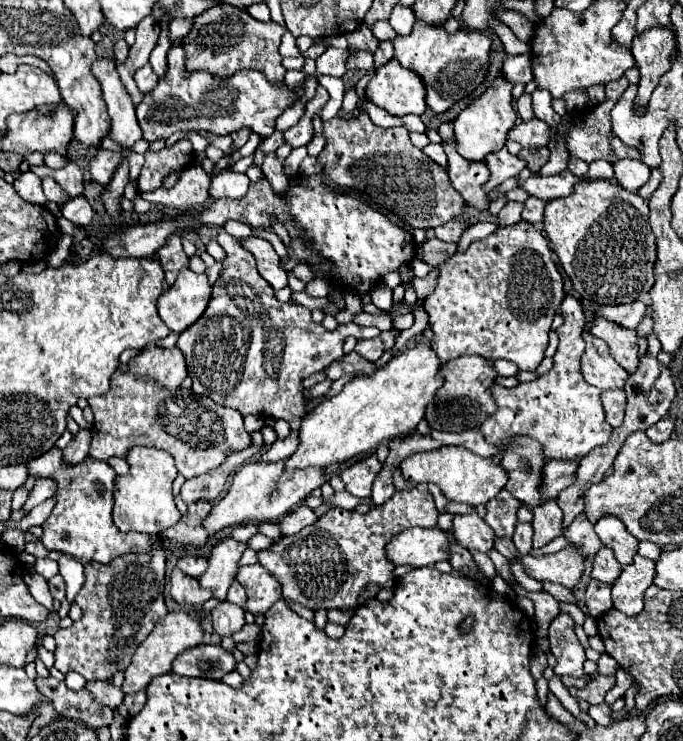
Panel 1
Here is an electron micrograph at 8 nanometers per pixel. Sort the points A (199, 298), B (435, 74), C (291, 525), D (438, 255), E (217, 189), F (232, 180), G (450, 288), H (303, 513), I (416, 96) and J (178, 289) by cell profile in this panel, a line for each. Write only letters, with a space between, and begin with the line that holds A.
A J
B
C H
D
E F
G
I

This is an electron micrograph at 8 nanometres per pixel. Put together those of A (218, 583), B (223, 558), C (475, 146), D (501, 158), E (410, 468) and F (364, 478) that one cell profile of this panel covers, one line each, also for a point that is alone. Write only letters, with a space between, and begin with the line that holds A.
A B
C
D
E
F

